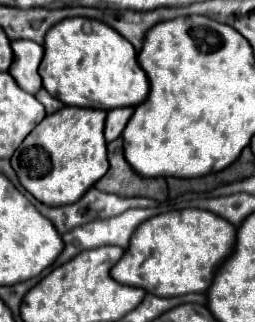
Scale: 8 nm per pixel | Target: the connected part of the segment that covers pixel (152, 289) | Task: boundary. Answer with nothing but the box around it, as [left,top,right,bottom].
[111,208,235,298]

